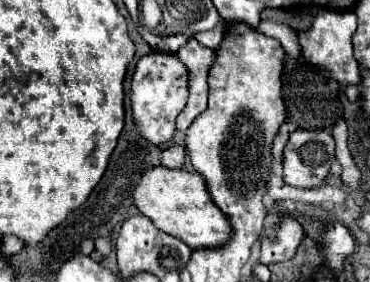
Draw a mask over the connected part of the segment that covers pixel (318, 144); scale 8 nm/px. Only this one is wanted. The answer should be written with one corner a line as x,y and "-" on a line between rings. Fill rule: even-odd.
294,130
284,148
284,172
286,184
296,188
316,188
322,186
330,174
334,162
334,138
322,130

